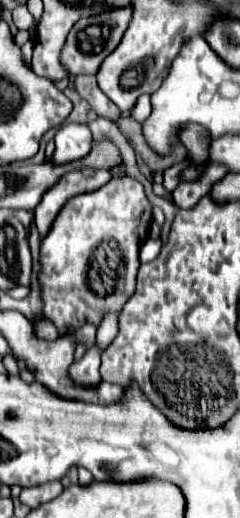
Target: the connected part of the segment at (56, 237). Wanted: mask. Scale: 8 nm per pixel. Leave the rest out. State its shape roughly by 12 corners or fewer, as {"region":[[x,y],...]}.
{"region":[[136,178],[64,204],[40,244],[42,316],[130,298],[152,204]]}

